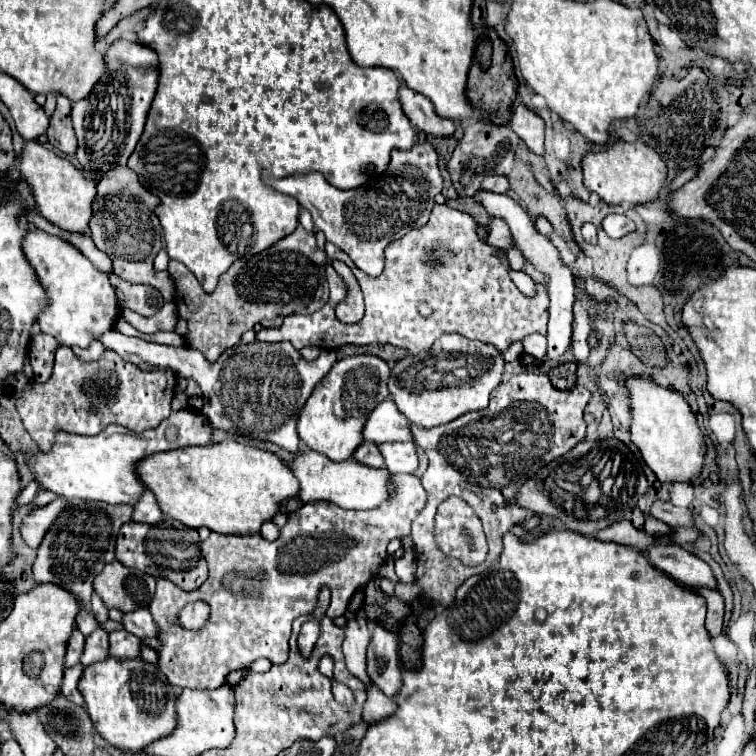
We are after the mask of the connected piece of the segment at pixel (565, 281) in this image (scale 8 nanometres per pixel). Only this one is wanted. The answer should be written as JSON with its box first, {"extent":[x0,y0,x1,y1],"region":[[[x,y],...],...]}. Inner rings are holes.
{"extent":[474,192,576,358],"region":[[[478,192],[474,198],[482,202],[482,206],[486,208],[486,212],[490,216],[502,218],[510,226],[516,246],[524,252],[524,256],[530,262],[534,262],[534,266],[538,270],[542,270],[546,274],[546,278],[548,278],[546,288],[548,288],[548,296],[550,296],[550,322],[548,322],[548,336],[546,336],[548,338],[548,356],[550,358],[562,356],[566,352],[566,348],[570,346],[570,336],[572,336],[572,318],[574,318],[572,306],[576,300],[576,286],[574,286],[572,270],[560,260],[554,244],[534,230],[534,220],[528,216],[528,212],[516,200],[512,200],[506,194],[492,194],[492,192]]]}

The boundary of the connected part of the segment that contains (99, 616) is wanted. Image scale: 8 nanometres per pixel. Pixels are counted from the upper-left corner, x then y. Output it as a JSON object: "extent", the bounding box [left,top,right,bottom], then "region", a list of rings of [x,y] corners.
{"extent":[92,594,108,622],"region":[[[92,594],[92,614],[94,614],[94,618],[96,618],[98,622],[106,622],[106,620],[108,620],[108,610],[106,610],[106,606],[102,604],[102,600],[100,600],[98,594]]]}

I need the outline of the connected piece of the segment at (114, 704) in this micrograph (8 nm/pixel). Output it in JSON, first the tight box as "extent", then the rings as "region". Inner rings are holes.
{"extent":[78,660,176,752],"region":[[[102,660],[86,666],[78,682],[86,710],[98,734],[122,752],[140,752],[154,740],[168,736],[176,720],[176,694],[166,676],[144,660]]]}

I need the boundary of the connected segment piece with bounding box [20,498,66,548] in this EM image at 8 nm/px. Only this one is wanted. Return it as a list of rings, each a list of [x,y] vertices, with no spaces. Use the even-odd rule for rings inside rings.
[[[56,498],[54,502],[50,502],[48,506],[44,508],[36,508],[32,510],[24,520],[22,520],[22,526],[20,526],[20,534],[22,534],[22,540],[30,546],[30,548],[38,548],[44,534],[48,532],[48,528],[52,526],[52,522],[58,518],[58,514],[66,508],[66,500],[62,498]]]

